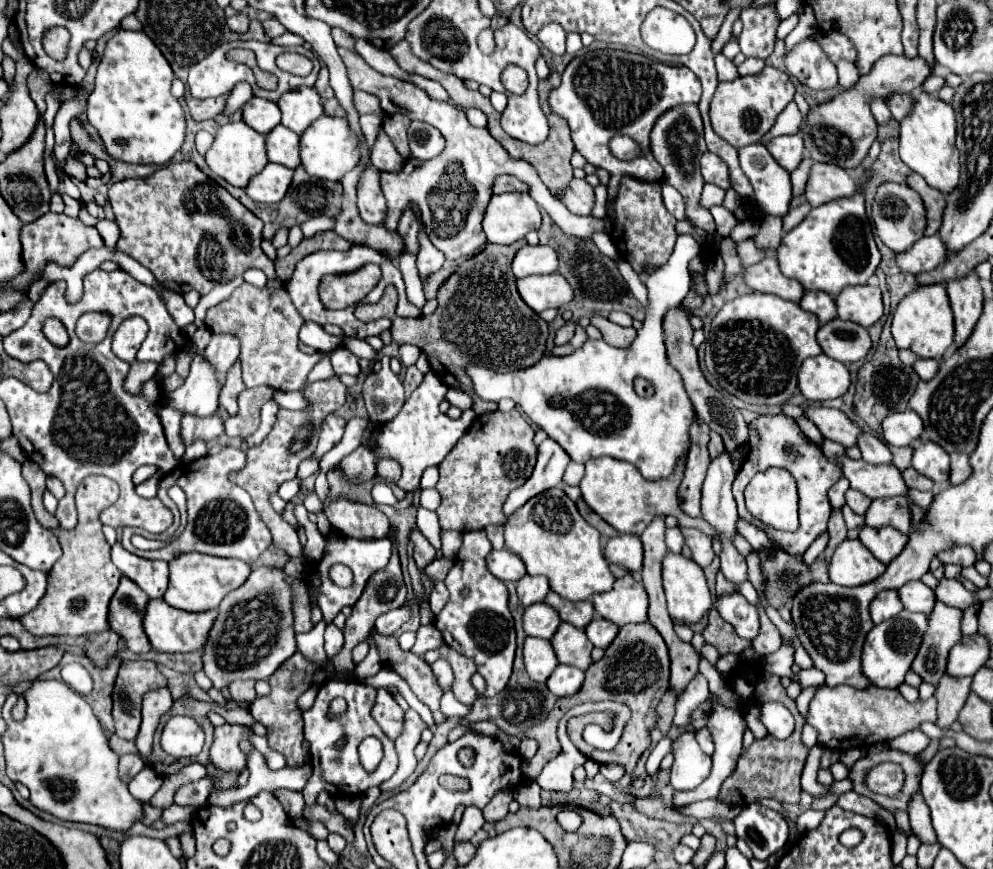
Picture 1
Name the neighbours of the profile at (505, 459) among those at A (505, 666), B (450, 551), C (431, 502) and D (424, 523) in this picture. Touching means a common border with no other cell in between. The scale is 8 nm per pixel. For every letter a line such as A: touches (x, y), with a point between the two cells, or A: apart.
A: touches (473, 530)
B: touches (452, 529)
C: touches (440, 497)
D: touches (438, 519)

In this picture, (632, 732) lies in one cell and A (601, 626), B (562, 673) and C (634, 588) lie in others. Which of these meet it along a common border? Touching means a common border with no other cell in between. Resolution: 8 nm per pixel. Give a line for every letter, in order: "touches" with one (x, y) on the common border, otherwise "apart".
A: touches (614, 639)
B: touches (579, 688)
C: touches (633, 623)

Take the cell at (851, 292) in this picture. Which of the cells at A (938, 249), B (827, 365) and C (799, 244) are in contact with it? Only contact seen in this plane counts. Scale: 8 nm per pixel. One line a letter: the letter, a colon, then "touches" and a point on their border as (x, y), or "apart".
A: apart
B: apart
C: touches (850, 285)

